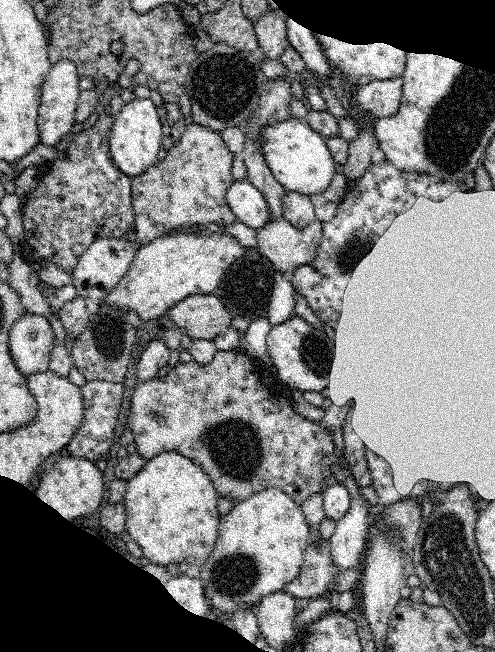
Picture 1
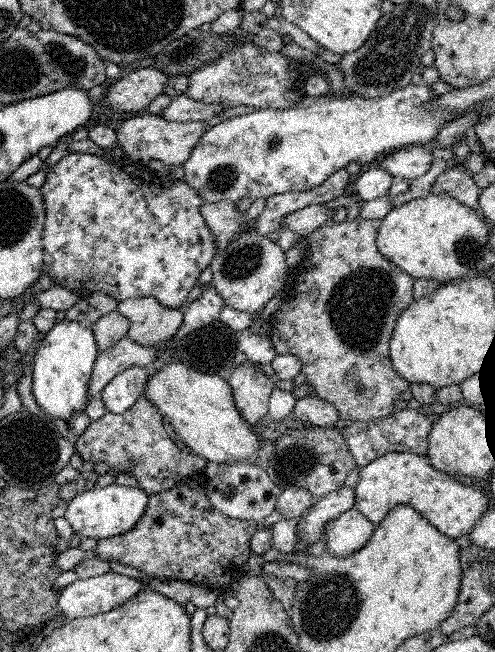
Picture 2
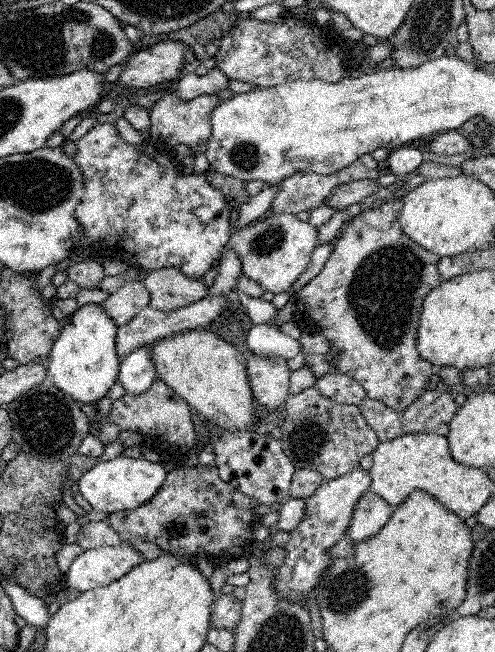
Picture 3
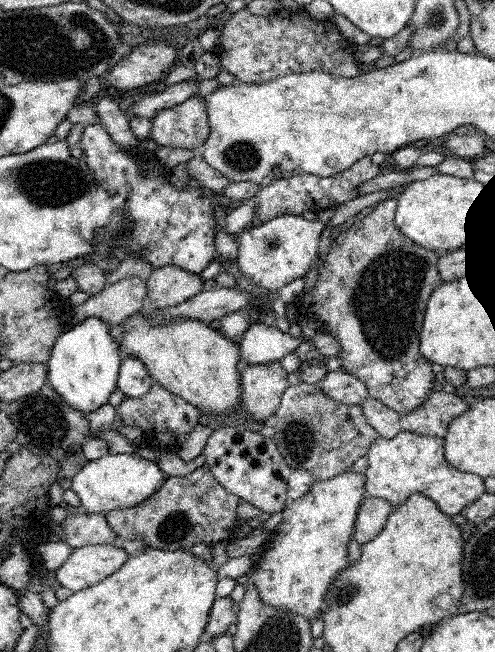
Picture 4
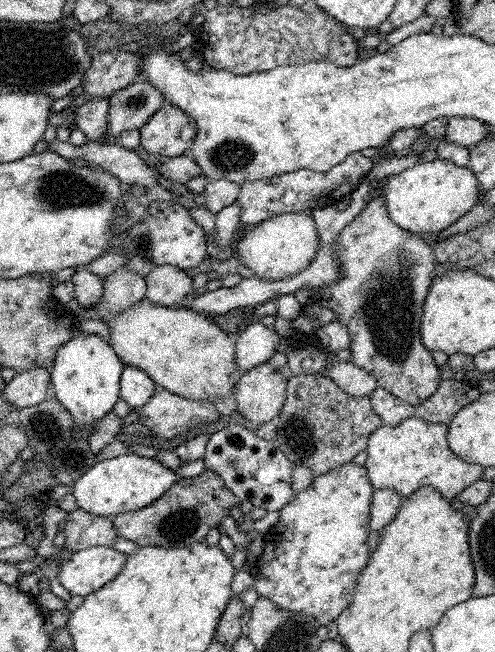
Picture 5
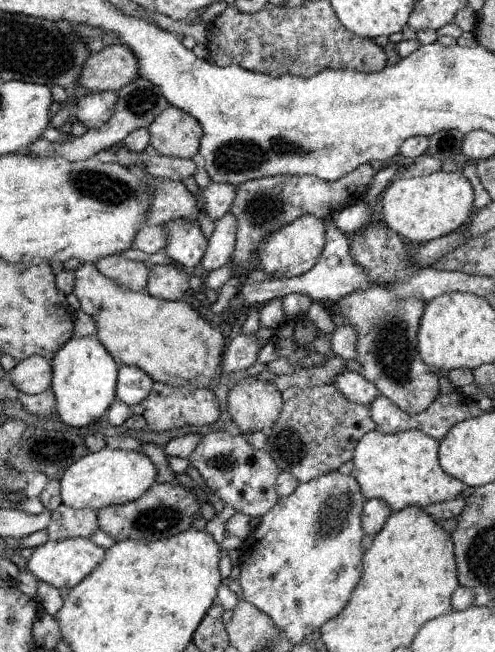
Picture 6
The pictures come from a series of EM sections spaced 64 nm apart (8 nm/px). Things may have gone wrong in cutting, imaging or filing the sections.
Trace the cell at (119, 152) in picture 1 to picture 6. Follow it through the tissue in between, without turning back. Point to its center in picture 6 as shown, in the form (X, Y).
(107, 478)

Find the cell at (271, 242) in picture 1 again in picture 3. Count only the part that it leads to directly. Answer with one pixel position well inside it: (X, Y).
(169, 289)

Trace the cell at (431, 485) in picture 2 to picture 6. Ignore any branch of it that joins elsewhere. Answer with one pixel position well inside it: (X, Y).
(404, 469)

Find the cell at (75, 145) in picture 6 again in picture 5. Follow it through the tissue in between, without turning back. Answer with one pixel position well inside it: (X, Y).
(130, 110)

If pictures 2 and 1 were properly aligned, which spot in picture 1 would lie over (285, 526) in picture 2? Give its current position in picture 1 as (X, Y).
(57, 292)

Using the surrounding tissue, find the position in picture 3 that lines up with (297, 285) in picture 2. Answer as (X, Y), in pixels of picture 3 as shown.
(322, 264)

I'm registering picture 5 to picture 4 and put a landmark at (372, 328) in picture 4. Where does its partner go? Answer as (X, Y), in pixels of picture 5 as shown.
(372, 319)

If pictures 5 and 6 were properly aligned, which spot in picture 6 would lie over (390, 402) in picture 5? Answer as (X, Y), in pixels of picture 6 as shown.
(385, 412)

